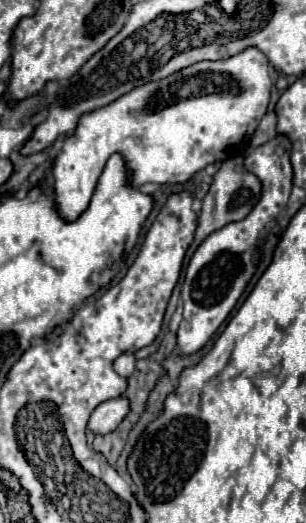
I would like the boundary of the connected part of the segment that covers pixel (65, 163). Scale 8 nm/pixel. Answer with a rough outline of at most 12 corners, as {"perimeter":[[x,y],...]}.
{"perimeter":[[250,46],[84,114],[54,160],[60,216],[108,156],[182,184],[242,154],[266,114]]}

